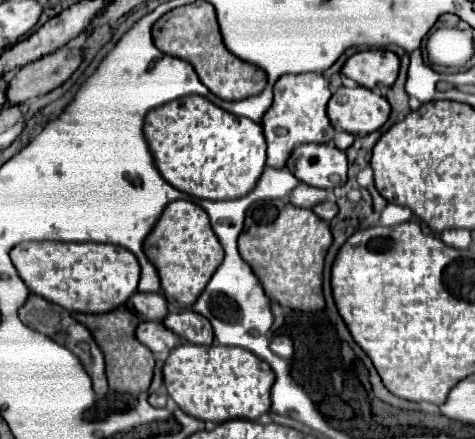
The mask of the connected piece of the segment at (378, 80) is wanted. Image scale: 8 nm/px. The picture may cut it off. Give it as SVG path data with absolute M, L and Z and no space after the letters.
M364 50L348 58L342 72L368 90L390 88L398 78L400 58L390 50Z

